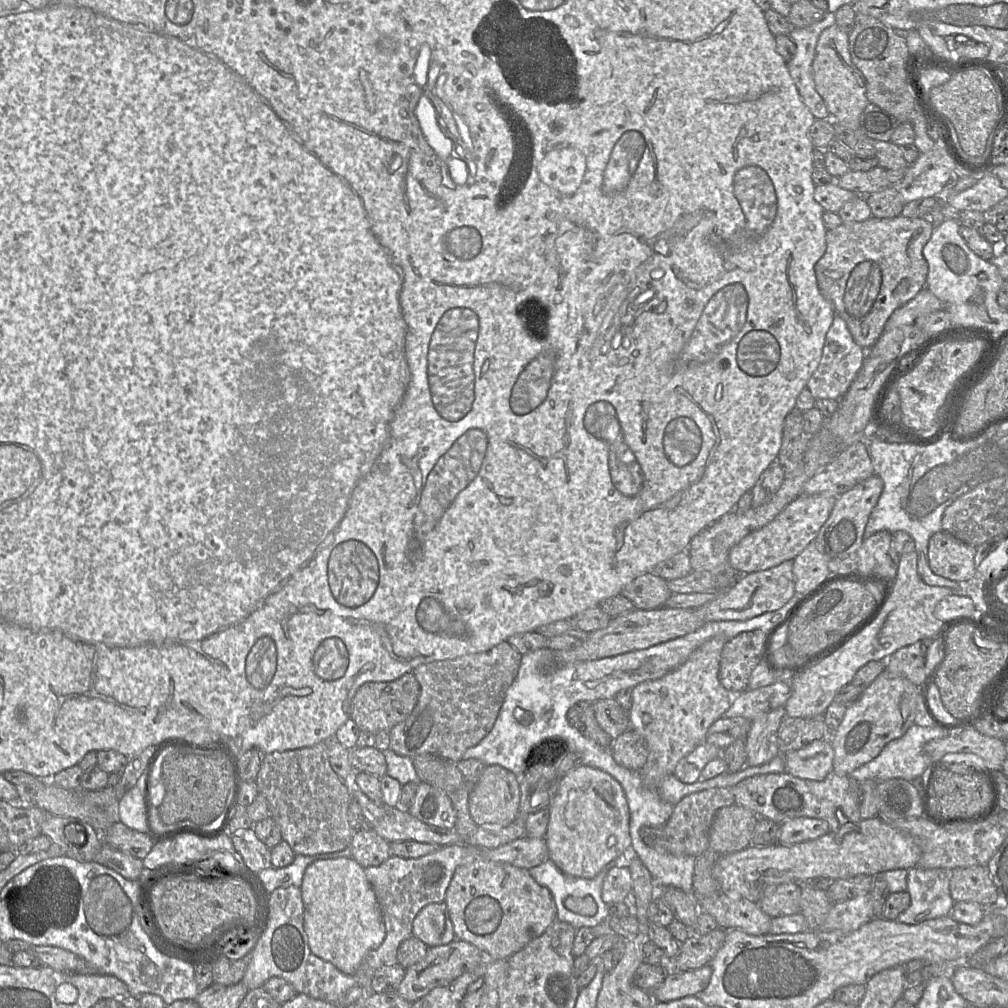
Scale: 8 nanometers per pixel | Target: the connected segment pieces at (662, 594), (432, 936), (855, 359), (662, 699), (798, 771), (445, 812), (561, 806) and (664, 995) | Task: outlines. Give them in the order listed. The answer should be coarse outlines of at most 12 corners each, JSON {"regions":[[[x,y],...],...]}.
{"regions":[[[651,572],[620,594],[638,609],[664,607],[672,595],[667,582]],[[446,904],[422,908],[412,935],[428,947],[454,941]],[[835,314],[820,363],[806,385],[814,399],[839,401],[866,350]],[[727,639],[632,689],[630,728],[655,788],[706,742],[732,694],[720,682]],[[815,740],[784,758],[785,773],[822,781],[833,771],[829,740]],[[419,782],[408,812],[422,822],[453,829],[448,795]],[[579,764],[549,805],[549,860],[593,879],[631,852],[624,791]],[[710,965],[668,973],[650,994],[655,1002],[698,996],[708,986]]]}

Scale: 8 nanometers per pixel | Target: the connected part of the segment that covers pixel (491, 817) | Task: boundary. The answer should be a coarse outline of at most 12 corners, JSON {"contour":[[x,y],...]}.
{"contour":[[486,766],[471,786],[478,826],[511,824],[520,815],[520,778]]}

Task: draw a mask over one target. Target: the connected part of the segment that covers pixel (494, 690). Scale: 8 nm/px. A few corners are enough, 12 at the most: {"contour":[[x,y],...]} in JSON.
{"contour":[[519,651],[431,662],[390,749],[457,764],[493,728]]}

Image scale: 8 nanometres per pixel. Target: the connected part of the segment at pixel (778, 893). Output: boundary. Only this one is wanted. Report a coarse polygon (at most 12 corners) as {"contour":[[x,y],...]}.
{"contour":[[783,883],[757,902],[771,918],[800,913],[801,888]]}

